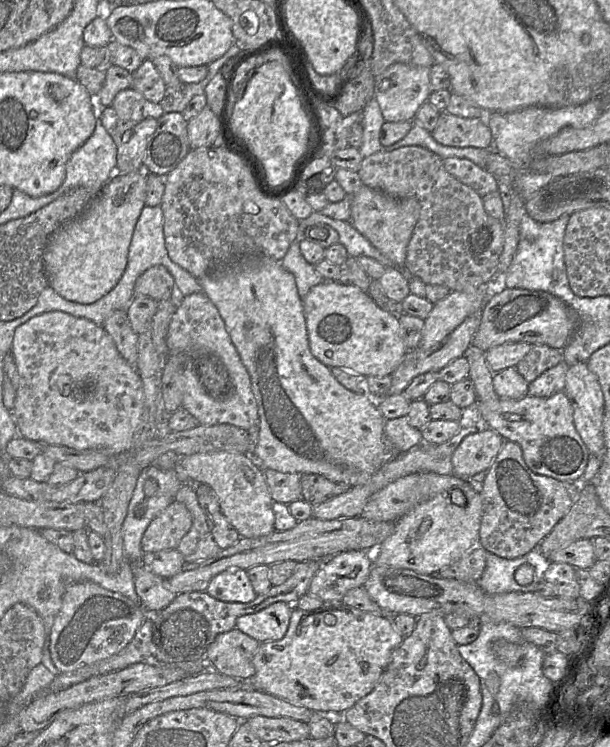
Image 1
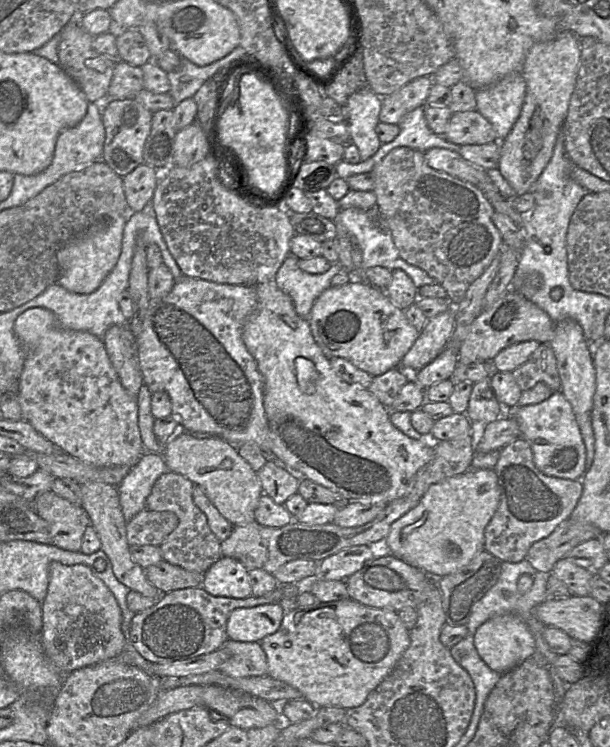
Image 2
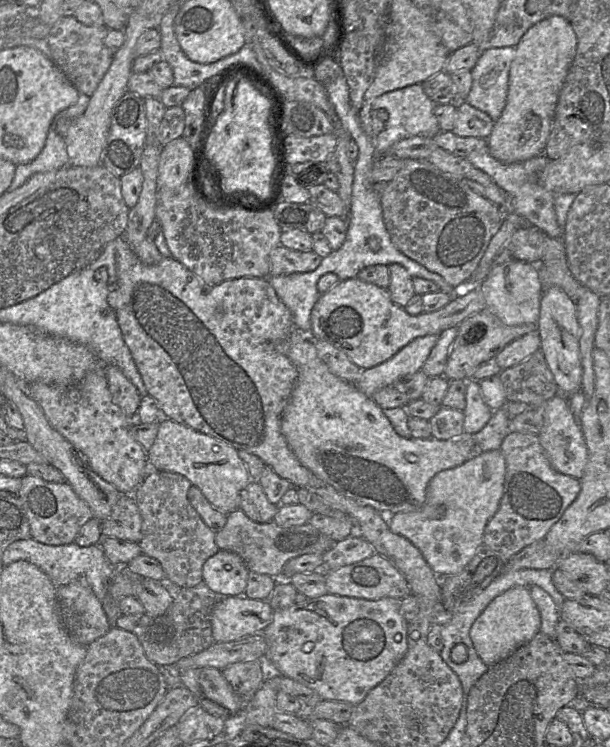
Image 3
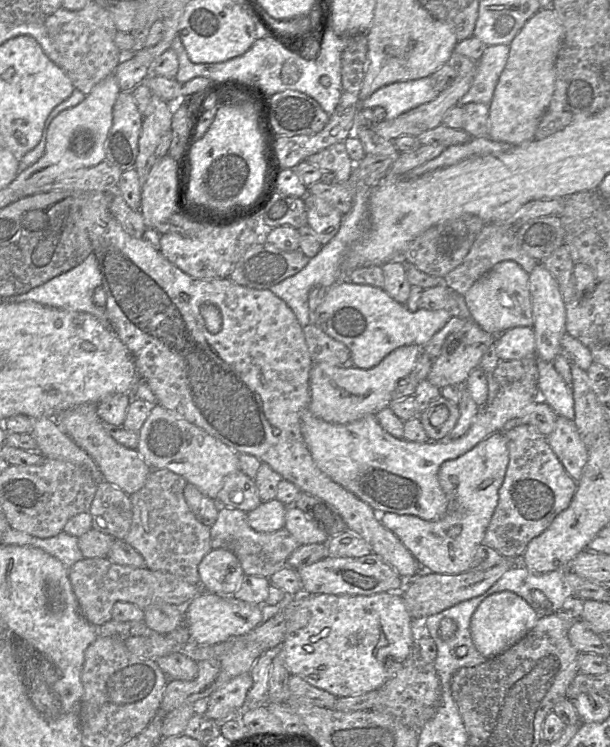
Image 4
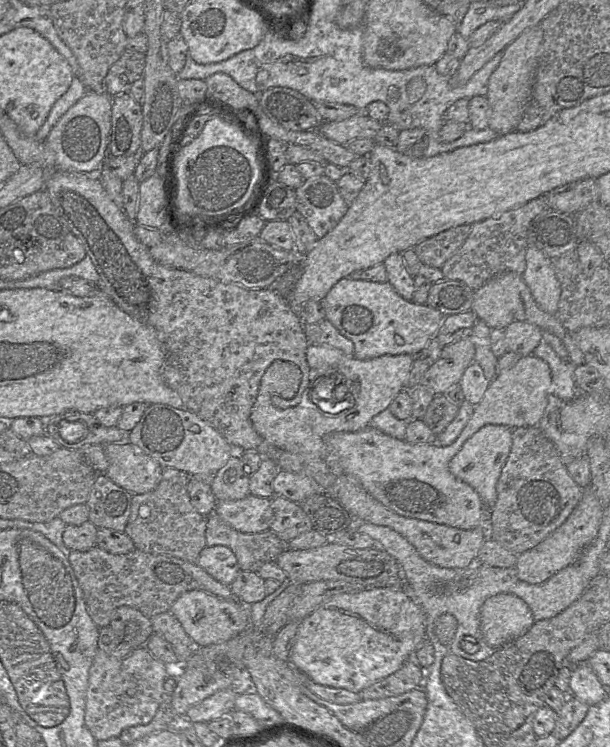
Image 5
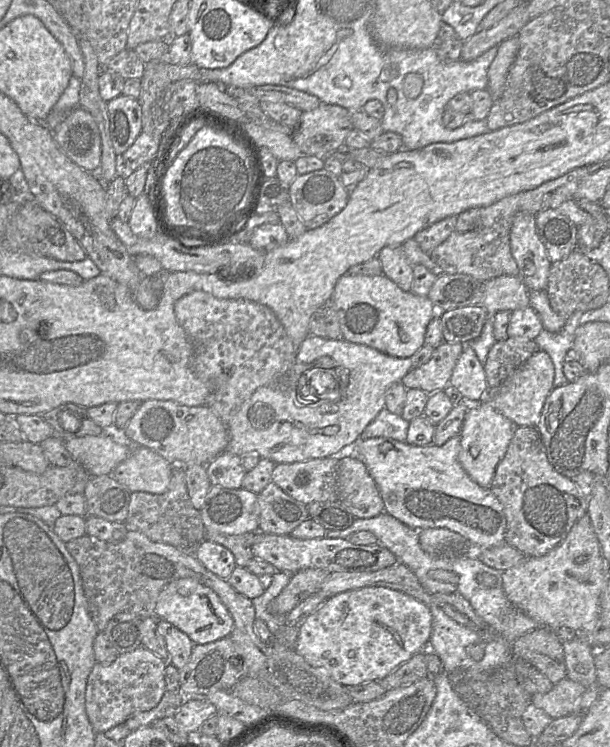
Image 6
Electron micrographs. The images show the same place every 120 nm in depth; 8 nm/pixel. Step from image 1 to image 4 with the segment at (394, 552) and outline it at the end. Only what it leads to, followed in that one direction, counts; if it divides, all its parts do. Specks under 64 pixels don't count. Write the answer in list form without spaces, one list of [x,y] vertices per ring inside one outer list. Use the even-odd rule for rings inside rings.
[[[495,432],[475,447],[452,460],[445,461],[438,472],[440,486],[448,498],[446,514],[437,521],[428,521],[413,515],[380,513],[381,524],[393,532],[419,562],[422,569],[437,574],[460,574],[470,568],[476,549],[482,544],[486,529],[496,509],[499,489],[509,463],[509,450],[504,432]]]

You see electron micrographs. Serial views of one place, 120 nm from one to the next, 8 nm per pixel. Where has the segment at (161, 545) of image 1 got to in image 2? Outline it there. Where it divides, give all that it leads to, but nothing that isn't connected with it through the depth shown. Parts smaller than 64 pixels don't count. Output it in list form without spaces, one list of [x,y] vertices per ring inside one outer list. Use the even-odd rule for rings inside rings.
[[[144,509],[126,522],[127,542],[130,546],[160,546],[178,523],[179,519],[173,512]]]

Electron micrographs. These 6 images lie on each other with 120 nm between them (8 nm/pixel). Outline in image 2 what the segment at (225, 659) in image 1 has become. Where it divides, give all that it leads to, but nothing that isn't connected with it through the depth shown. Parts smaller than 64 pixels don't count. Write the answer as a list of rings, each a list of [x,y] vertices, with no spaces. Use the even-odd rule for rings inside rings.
[[[227,639],[221,647],[228,652],[228,659],[219,666],[220,672],[231,677],[264,676],[267,674],[267,659],[260,642],[240,642]]]

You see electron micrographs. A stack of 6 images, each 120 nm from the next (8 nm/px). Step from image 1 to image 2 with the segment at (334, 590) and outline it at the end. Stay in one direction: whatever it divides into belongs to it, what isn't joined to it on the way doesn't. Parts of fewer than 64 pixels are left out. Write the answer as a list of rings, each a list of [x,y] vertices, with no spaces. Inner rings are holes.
[[[351,546],[319,562],[313,579],[345,581],[373,559],[375,557],[369,546]]]

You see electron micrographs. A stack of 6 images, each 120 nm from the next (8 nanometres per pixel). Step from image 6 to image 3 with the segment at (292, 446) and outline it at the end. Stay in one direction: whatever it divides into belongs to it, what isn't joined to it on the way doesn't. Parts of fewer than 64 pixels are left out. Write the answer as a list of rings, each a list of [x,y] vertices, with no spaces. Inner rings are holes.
[[[435,334],[415,338],[387,361],[364,369],[357,382],[352,384],[372,397],[379,389],[406,380],[422,369],[437,340]]]

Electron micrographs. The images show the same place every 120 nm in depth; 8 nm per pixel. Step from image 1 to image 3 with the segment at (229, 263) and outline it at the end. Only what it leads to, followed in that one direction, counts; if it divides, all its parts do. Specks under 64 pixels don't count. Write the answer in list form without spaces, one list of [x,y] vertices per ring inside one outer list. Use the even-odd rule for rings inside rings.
[[[295,329],[287,339],[277,344],[277,350],[285,354],[298,371],[281,421],[281,430],[289,447],[303,466],[358,503],[388,515],[415,511],[424,504],[427,486],[438,472],[459,466],[479,452],[476,451],[473,436],[463,435],[446,440],[400,436],[373,397],[329,370],[318,356],[309,333]]]

